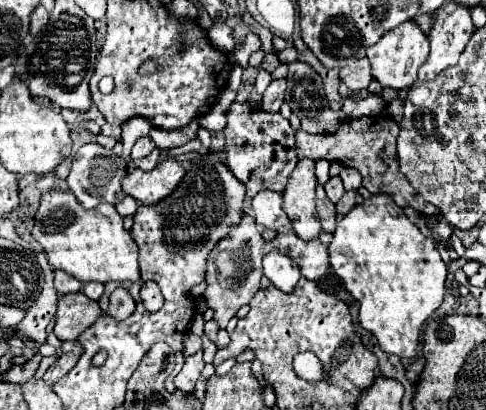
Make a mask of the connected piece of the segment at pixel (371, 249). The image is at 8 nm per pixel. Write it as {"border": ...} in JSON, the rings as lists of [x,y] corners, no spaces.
{"border":[[[374,195],[372,199],[366,199],[362,205],[356,205],[342,221],[338,221],[338,227],[336,227],[336,231],[332,233],[332,241],[330,241],[330,245],[328,245],[328,261],[330,261],[332,271],[342,279],[346,291],[348,291],[348,293],[358,301],[358,305],[360,305],[360,309],[358,309],[358,323],[378,339],[380,349],[382,349],[384,353],[388,353],[388,355],[398,355],[398,357],[414,359],[414,357],[418,355],[418,343],[420,343],[422,325],[424,325],[424,321],[442,305],[444,293],[446,293],[446,287],[444,287],[444,285],[446,285],[446,275],[448,275],[448,271],[446,271],[444,261],[440,259],[440,253],[436,251],[434,239],[432,239],[432,237],[424,237],[424,235],[420,233],[420,229],[404,215],[404,211],[394,203],[394,199],[392,199],[390,195]]]}

